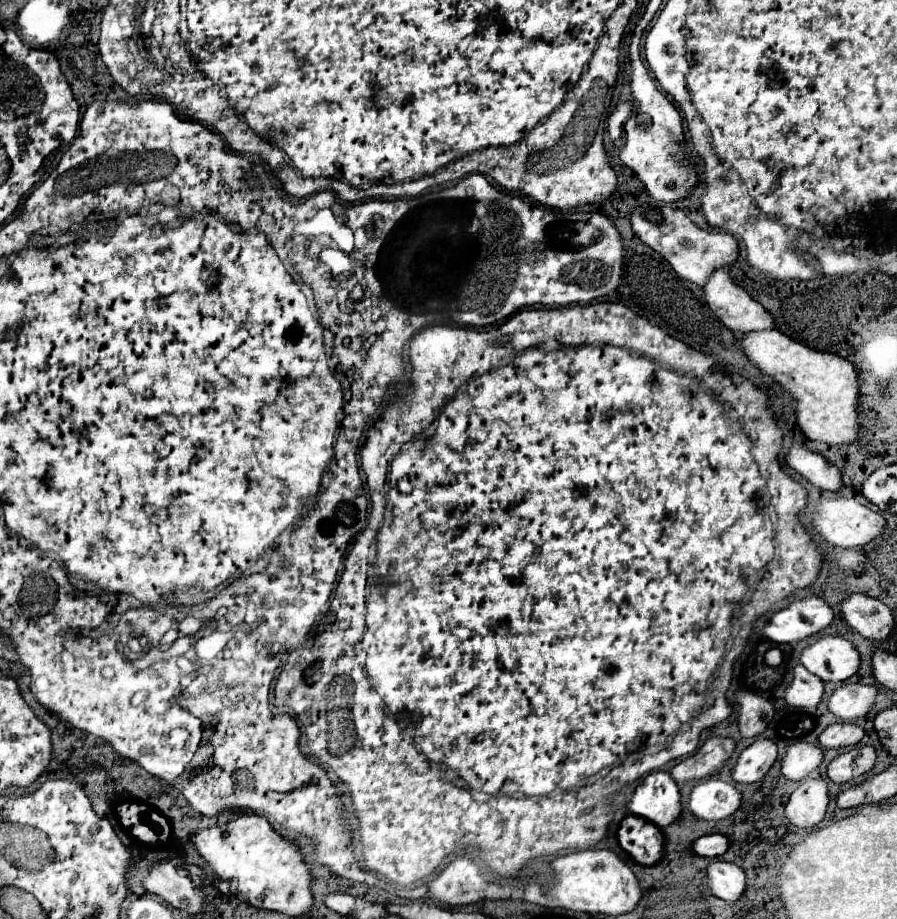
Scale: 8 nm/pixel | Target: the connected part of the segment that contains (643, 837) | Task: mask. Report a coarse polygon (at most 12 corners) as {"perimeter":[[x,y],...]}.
{"perimeter":[[640,816],[618,828],[620,846],[638,864],[656,864],[664,836]]}

